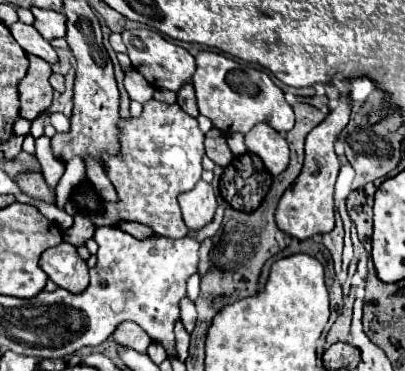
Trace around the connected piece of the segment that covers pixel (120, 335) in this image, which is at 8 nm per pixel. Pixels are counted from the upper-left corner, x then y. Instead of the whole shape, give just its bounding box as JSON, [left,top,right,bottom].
[113,322,151,352]

